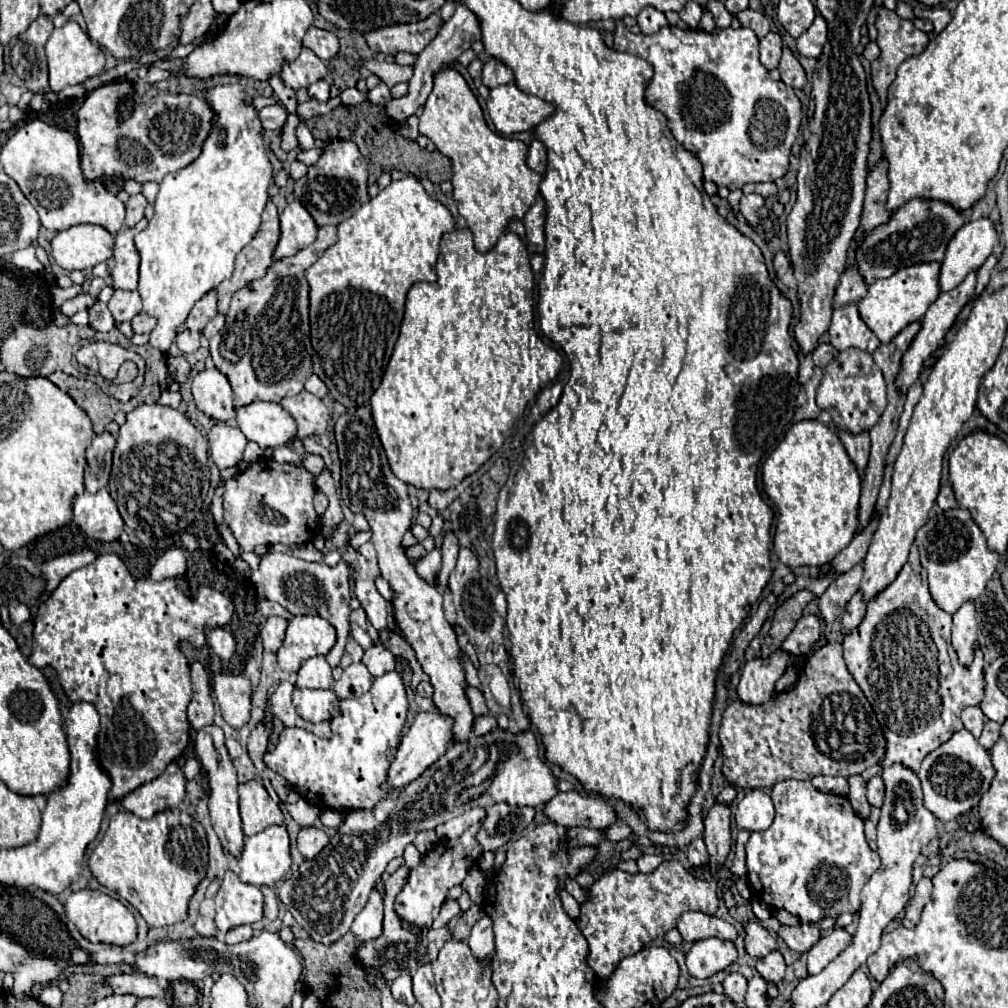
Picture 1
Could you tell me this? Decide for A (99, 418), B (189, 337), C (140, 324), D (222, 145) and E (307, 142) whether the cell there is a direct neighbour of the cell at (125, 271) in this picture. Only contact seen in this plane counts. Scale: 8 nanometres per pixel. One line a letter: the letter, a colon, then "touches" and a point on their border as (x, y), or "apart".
A: apart
B: apart
C: apart
D: touches (138, 253)
E: apart

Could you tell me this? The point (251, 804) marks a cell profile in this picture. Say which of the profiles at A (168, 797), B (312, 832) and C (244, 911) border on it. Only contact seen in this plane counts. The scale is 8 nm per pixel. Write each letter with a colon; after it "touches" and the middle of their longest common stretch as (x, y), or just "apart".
A: apart
B: apart
C: apart

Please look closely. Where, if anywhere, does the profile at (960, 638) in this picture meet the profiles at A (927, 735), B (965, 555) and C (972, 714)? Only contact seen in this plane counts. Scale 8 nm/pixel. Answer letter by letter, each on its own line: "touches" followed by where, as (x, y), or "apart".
A: touches (954, 648)
B: touches (960, 605)
C: apart

